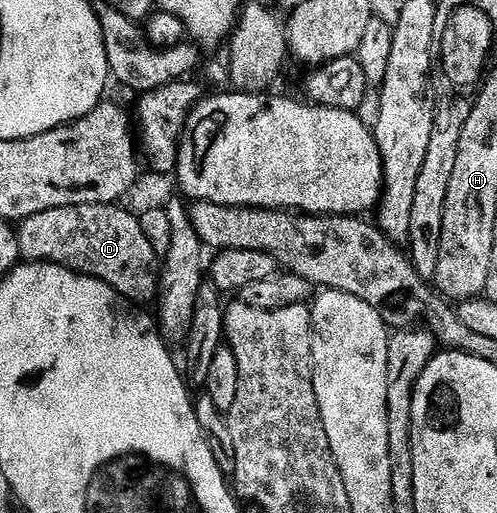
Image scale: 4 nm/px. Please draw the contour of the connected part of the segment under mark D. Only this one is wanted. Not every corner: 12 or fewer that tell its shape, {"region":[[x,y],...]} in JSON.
{"region":[[62,206],[18,223],[19,257],[99,278],[139,308],[161,258],[139,214]]}

